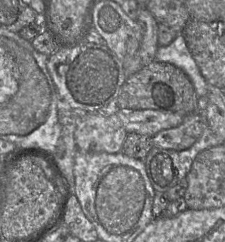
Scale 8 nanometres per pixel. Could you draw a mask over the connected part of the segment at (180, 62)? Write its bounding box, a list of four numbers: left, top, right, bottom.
[155,33,209,113]

